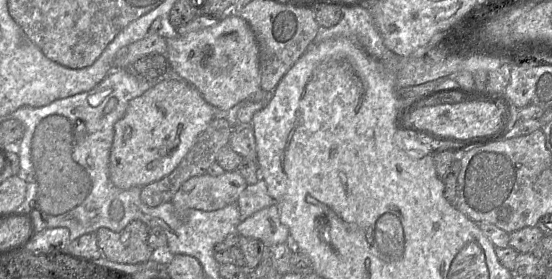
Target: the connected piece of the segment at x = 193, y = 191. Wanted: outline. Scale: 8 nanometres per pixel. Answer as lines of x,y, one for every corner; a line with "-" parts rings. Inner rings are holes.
237,170
217,176
206,173
187,180
171,202
177,217
186,221
190,209
215,211
237,202
247,186
246,180

